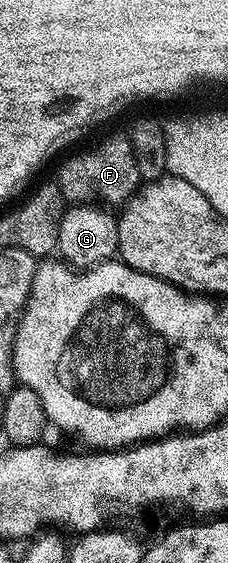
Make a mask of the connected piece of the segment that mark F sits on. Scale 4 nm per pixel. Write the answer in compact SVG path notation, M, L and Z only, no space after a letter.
M129 135L110 136L107 140L100 141L95 148L88 149L87 152L76 153L71 160L66 160L59 166L56 183L58 189L62 191L63 201L71 205L91 202L101 202L106 206L125 205L140 187Z

